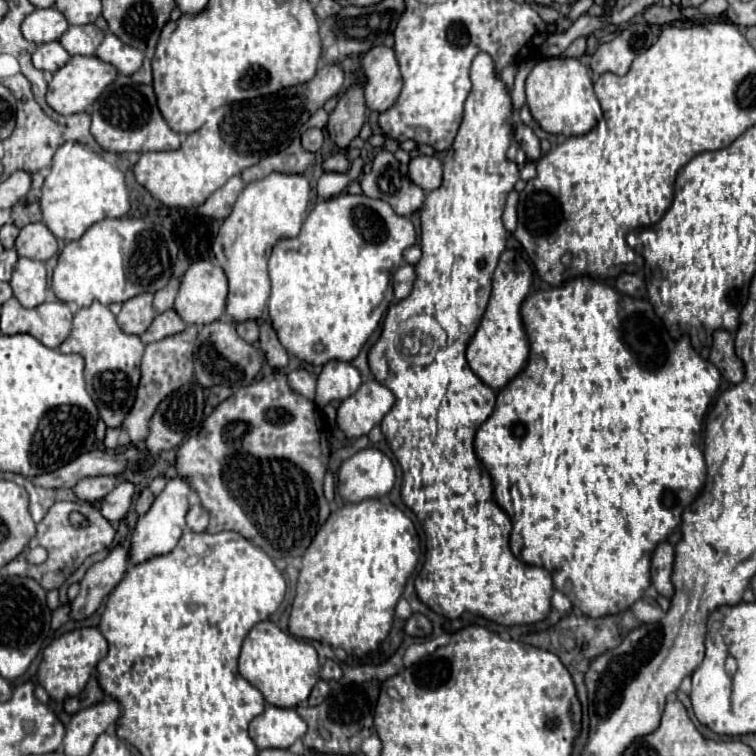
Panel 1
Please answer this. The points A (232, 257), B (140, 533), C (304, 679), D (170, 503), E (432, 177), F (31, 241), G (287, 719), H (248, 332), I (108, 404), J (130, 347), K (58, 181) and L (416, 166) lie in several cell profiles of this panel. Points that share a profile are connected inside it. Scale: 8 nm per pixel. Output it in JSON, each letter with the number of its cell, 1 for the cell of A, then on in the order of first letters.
{"A":1,"B":2,"C":3,"D":2,"E":4,"F":5,"G":6,"H":7,"I":8,"J":8,"K":9,"L":4}

